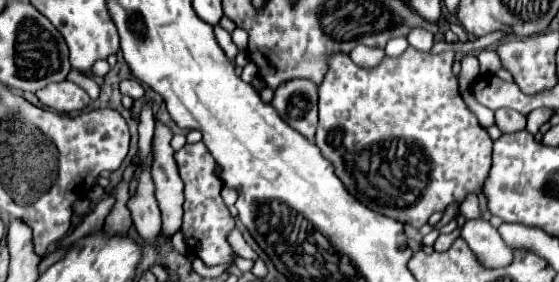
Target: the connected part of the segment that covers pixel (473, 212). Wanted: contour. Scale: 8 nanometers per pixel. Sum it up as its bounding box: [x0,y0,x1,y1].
[459,194,481,220]

